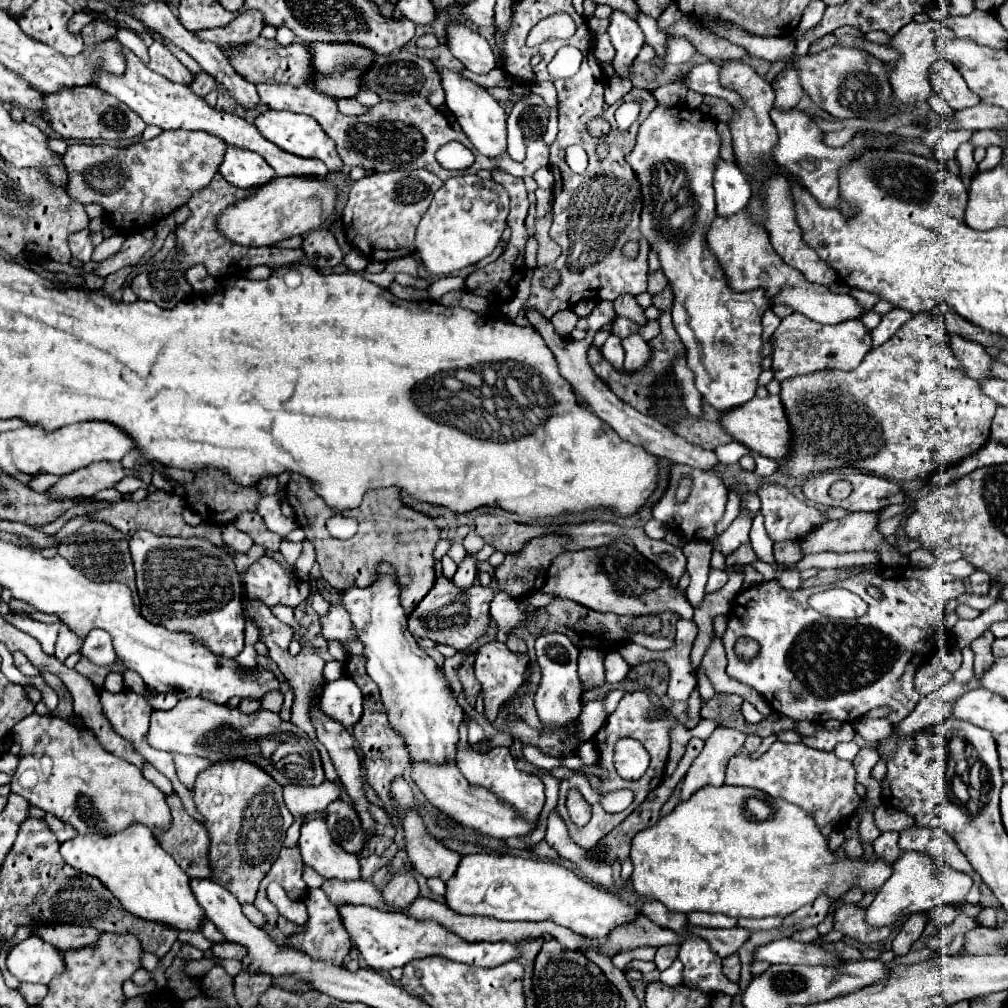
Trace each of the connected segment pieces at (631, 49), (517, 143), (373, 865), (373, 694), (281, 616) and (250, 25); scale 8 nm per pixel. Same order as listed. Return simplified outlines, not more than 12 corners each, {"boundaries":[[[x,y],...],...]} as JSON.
{"boundaries":[[[618,10],[608,34],[616,48],[612,64],[630,76],[644,34],[632,18]],[[515,103],[507,119],[507,153],[517,162],[526,156],[518,118],[527,105]],[[370,854],[360,858],[362,878],[370,878],[386,858]],[[362,656],[346,674],[364,694],[354,738],[366,782],[394,810],[390,782],[410,768],[404,738],[390,728]],[[282,604],[272,606],[272,614],[278,620],[290,624],[294,630],[300,628],[300,624],[294,618],[292,608]],[[244,10],[232,24],[196,36],[218,46],[246,44],[260,36],[264,16]]]}

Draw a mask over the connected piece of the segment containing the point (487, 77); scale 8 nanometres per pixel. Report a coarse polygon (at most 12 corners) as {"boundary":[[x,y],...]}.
{"boundary":[[502,68],[478,76],[470,70],[462,72],[464,78],[488,88],[506,88],[510,80]]}

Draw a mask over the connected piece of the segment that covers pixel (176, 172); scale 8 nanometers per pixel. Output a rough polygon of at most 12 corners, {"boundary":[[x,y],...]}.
{"boundary":[[166,130],[72,144],[68,196],[134,234],[184,206],[226,144]]}

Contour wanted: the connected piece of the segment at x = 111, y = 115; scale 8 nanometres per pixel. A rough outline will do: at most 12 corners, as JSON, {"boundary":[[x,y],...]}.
{"boundary":[[96,86],[46,94],[62,138],[134,140],[146,124]]}

